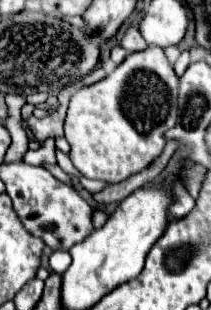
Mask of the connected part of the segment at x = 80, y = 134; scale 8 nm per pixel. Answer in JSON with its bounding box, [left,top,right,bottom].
[64,46,178,184]

